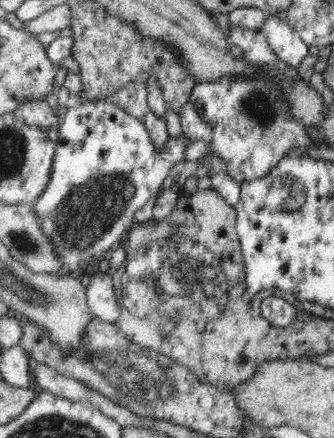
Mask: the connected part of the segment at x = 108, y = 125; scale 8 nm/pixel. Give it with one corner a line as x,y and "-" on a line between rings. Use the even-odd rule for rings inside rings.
108,98
104,100
90,100
85,104
67,109
66,113
61,118
60,127
58,129
58,139
55,141
55,152
53,155
52,173
50,173
49,185
46,185
44,193
32,204
32,206
34,206
34,212
36,212
36,216
38,216
38,222
40,222
42,230
44,230
44,234
46,234
46,236
50,238
50,242
54,244
54,252
62,258
64,271
73,275
81,275
85,273
85,270
89,267
89,260
91,260
91,264
95,265
93,261
97,261
99,265
101,260
108,257
108,254
124,240
126,235
128,235
130,228
135,226
136,220
134,218
134,213
154,195
159,185
162,185
162,181
165,181
170,167
176,165
176,163
184,162
184,157
186,157
185,147
190,145
191,142
193,141
190,141
189,137
185,137
185,135
179,138
170,136
167,139
167,144
161,150
158,150
157,145
154,145
154,141
150,138
144,122
138,120
138,118
132,117
117,105
114,105

